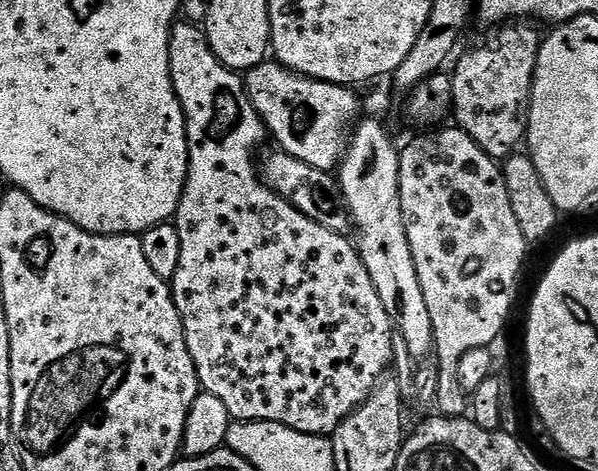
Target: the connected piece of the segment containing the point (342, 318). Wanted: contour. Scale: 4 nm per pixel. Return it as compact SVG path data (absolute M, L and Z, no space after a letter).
M177 23L172 27L169 39L169 67L175 94L187 120L187 182L173 218L174 227L181 235L181 263L175 276L170 278L169 284L171 296L175 298L175 306L183 320L189 355L193 355L202 392L217 395L217 399L225 403L229 415L236 421L281 423L293 431L318 437L334 434L341 422L357 406L365 403L375 386L384 380L386 373L383 372L391 365L391 356L395 353L395 345L397 349L397 341L393 336L389 311L385 311L385 303L381 303L381 295L377 295L377 287L373 287L373 279L369 279L369 271L358 248L352 242L350 245L344 234L329 231L329 227L321 227L321 223L313 223L313 219L301 215L297 207L293 207L263 182L257 168L257 154L260 152L259 144L265 139L268 140L267 124L253 107L244 78L236 70L226 69L221 64L209 47L206 32L198 24Z

